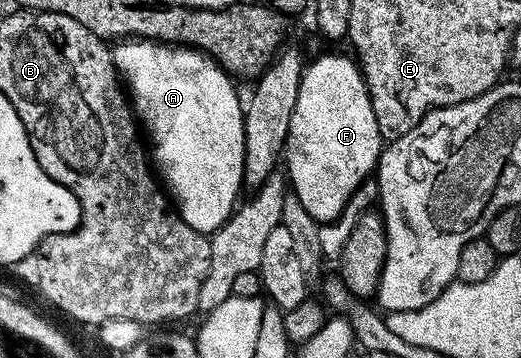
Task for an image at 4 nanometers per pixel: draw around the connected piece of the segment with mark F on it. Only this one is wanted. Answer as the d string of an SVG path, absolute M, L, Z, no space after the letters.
M329 54L326 58L315 59L314 62L312 59L306 65L305 75L302 76L301 83L299 84L299 100L295 100L295 113L291 116L291 128L285 141L283 166L286 166L284 169L287 171L288 185L291 187L292 193L299 196L299 204L303 204L303 208L307 208L307 212L311 212L311 216L315 221L322 224L336 222L337 217L342 214L345 206L351 200L353 193L376 171L377 161L381 158L383 149L383 139L379 132L379 124L375 120L375 108L371 104L369 89L365 86L365 77L361 75L360 65L352 57L349 58L344 58L341 54Z

